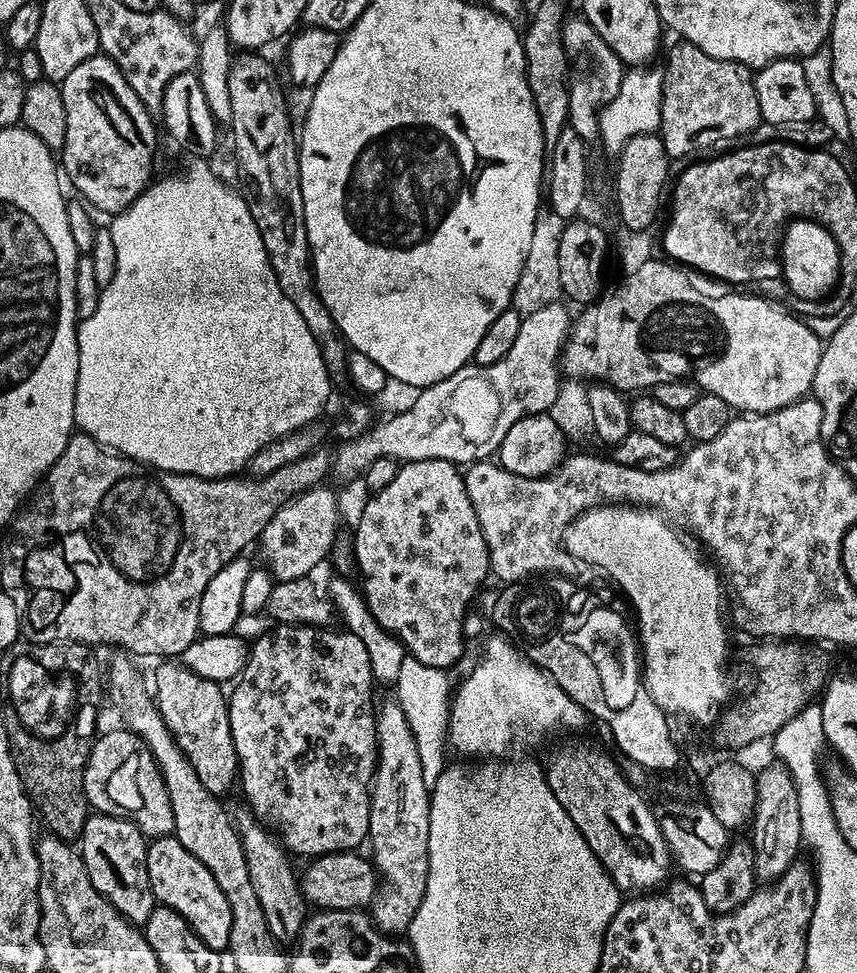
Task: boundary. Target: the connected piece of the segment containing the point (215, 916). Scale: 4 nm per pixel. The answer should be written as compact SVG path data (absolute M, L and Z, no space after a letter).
M175 835L157 836L148 844L148 853L144 863L150 878L152 892L163 907L174 910L193 928L215 952L223 953L230 942L232 915L230 902L226 902L226 894L222 894L218 882L214 882L214 874L176 840Z

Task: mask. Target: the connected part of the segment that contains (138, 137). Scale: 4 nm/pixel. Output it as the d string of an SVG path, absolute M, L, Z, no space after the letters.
M103 54L86 58L86 62L74 66L60 84L60 93L66 106L62 172L67 183L69 180L97 213L123 212L154 180L152 163L156 160L156 128L152 125L153 113L149 112L142 98L134 94L122 70Z

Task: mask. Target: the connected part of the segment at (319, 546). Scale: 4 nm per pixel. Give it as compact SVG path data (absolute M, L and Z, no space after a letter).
M313 486L306 492L301 492L299 496L289 500L274 514L272 521L266 526L266 530L261 534L258 544L260 552L264 555L263 563L267 571L271 572L277 581L302 579L312 574L320 563L329 559L332 545L338 537L340 528L340 504L336 501L334 493L328 486Z

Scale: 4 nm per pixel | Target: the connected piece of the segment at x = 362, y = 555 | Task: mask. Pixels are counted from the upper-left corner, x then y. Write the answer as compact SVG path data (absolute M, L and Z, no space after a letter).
M409 460L399 465L394 480L389 485L370 499L373 500L366 501L364 509L360 512L360 521L356 524L356 536L354 535L354 561L356 560L357 566L360 567L360 580L364 583L362 595L368 604L370 614L390 635L396 636L401 641L407 655L425 663L426 666L452 670L464 652L464 615L468 612L468 603L471 605L477 599L482 588L480 583L490 576L486 538L482 526L478 524L478 514L474 512L470 494L466 492L461 469L451 464L449 460Z

